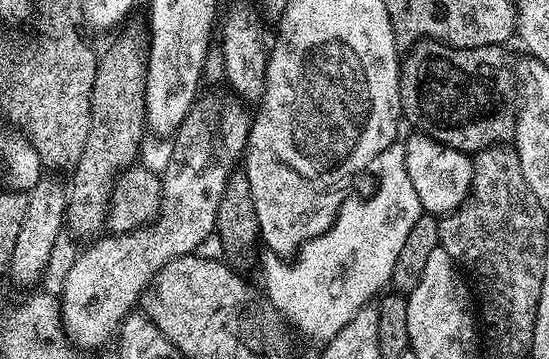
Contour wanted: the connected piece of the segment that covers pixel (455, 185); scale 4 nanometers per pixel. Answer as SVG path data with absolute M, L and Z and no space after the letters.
M412 134L409 140L403 141L403 146L406 170L410 174L410 182L414 182L420 207L425 213L439 218L453 212L468 199L468 194L472 191L473 162L469 153L454 150L423 134Z

